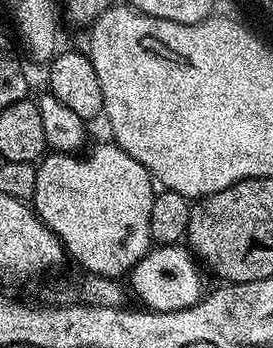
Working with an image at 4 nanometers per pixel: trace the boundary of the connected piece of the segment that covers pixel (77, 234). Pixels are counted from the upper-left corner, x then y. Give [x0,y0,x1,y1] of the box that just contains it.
[32,144,156,278]

